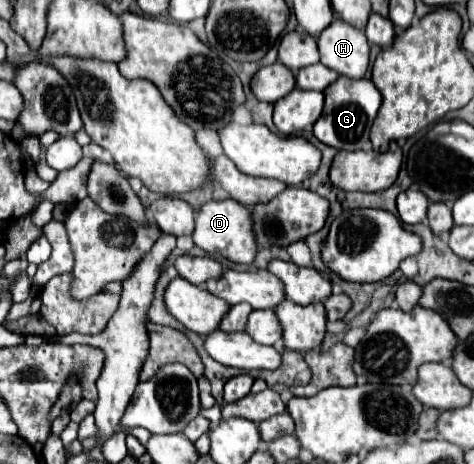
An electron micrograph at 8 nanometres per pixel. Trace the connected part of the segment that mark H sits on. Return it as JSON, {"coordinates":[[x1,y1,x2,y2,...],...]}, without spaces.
{"coordinates":[[333,20,319,36,321,64,349,78,363,78,369,68,369,42,363,30]]}

